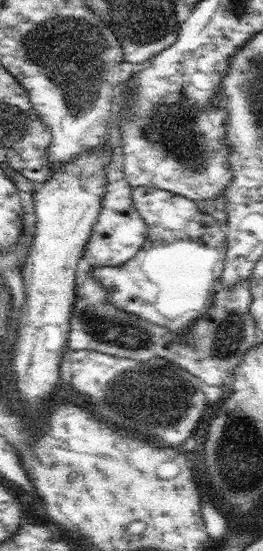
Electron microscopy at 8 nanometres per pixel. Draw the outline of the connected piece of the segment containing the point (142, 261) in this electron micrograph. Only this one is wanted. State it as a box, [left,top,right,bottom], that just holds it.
[91,187,227,335]

